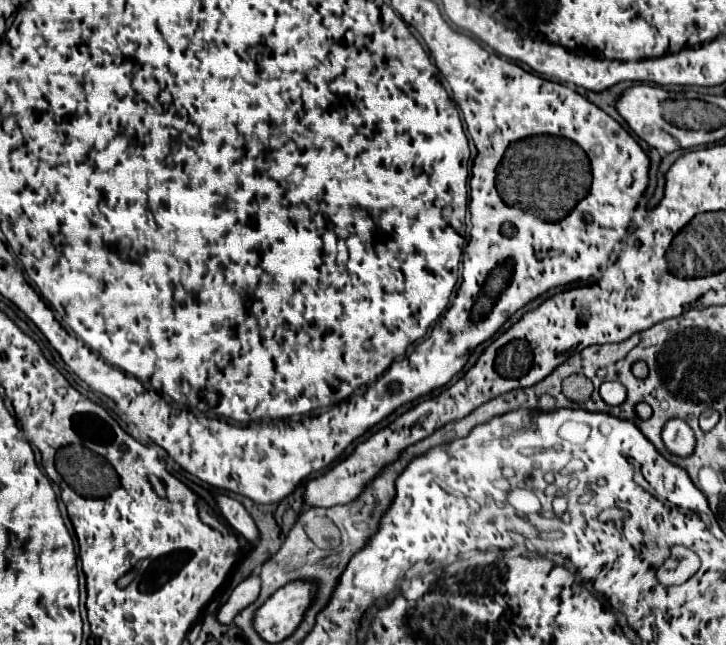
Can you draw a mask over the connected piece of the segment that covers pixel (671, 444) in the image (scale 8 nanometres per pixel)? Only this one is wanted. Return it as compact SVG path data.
M669 418L663 426L663 442L665 448L679 458L691 456L695 448L695 432L689 428L689 424L683 418Z

